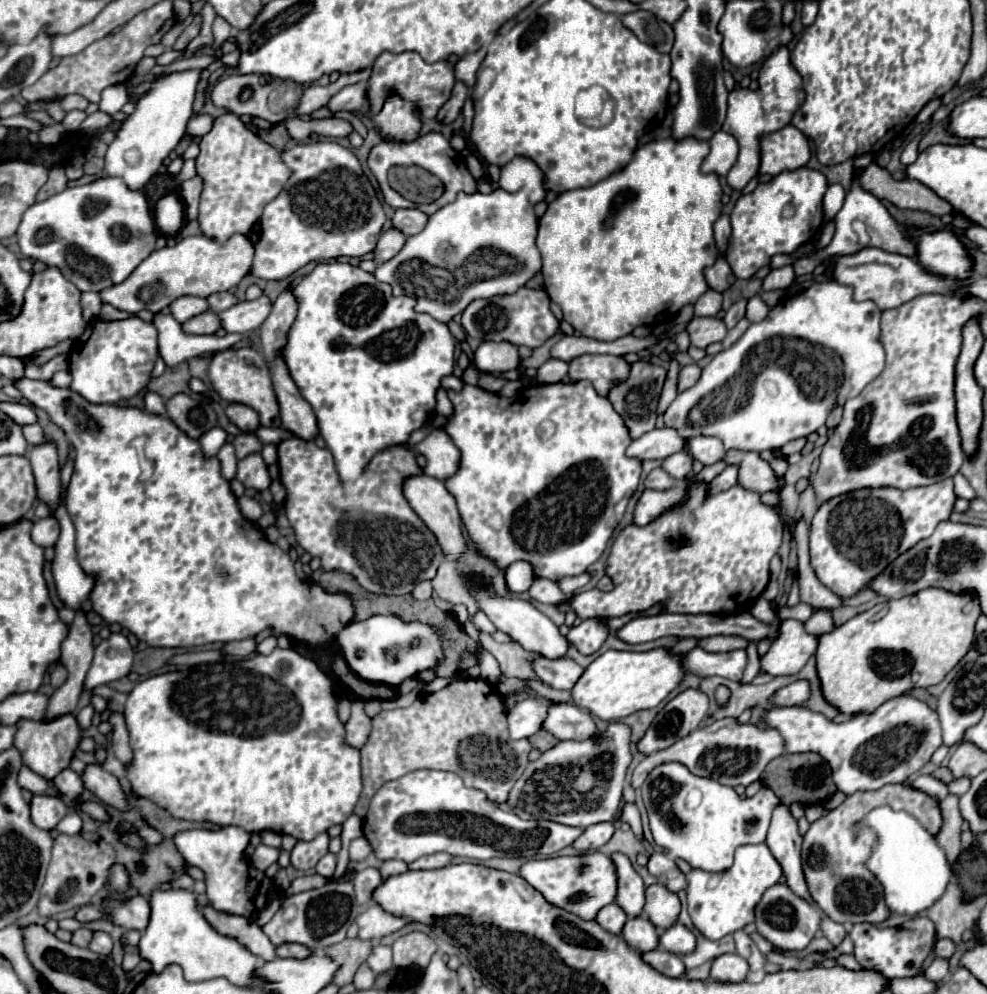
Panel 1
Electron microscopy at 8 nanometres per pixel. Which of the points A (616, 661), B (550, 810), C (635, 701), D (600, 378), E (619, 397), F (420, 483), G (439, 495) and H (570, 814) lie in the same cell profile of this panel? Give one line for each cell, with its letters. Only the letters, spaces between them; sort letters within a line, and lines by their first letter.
A C
B H
D
E
F G

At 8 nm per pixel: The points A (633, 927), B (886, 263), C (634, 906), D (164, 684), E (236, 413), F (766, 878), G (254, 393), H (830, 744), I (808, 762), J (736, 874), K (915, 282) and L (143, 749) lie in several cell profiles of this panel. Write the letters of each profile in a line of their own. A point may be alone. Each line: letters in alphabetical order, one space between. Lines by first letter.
A
B K
C
D L
E
F J
G
H
I

